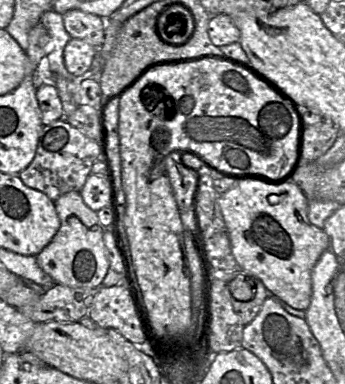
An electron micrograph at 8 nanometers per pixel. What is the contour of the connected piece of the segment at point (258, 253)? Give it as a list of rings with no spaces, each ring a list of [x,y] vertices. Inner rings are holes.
[[[257,179],[232,180],[231,184],[231,188],[218,193],[218,204],[237,264],[259,278],[274,297],[307,311],[312,270],[329,245],[326,232],[308,219],[308,198],[291,179],[279,184]]]

